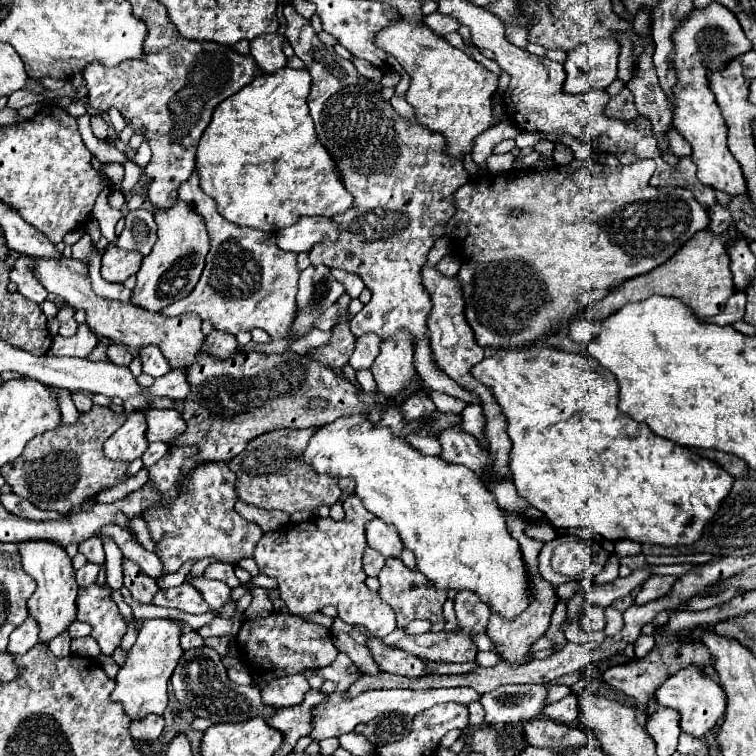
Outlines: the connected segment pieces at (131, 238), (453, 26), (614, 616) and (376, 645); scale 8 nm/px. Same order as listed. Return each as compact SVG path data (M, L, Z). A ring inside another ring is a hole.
M136 209L128 211L124 215L126 227L120 233L116 245L126 251L140 251L142 255L148 255L156 243L156 221L152 211Z
M432 13L428 17L424 17L426 25L438 33L438 35L448 35L448 33L454 33L454 31L460 31L460 21L454 21L454 17L448 17L448 15L442 15L442 13Z
M606 607L606 627L604 627L604 633L606 637L614 637L622 627L624 627L624 621L622 621L622 613L616 611L614 607Z
M368 637L366 647L370 649L372 659L386 673L396 673L396 675L406 675L406 677L422 677L422 675L426 675L424 659L408 655L404 649L384 645L382 639L378 639L378 637Z

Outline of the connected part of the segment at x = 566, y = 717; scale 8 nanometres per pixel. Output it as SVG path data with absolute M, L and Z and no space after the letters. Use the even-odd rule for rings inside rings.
M574 693L566 695L564 699L550 703L544 707L544 715L556 723L570 725L580 717L580 707L578 707L578 697Z

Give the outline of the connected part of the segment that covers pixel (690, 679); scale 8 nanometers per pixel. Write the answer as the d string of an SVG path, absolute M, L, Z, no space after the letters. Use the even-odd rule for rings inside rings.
M686 667L670 675L658 689L656 689L656 699L664 707L674 707L680 711L680 727L682 731L690 733L692 737L704 737L716 721L724 715L726 711L726 695L722 687L716 683L714 677L704 673L702 667Z

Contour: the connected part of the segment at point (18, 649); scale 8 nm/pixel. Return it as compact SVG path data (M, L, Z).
M28 617L20 627L10 637L8 653L12 655L24 655L28 649L32 649L40 641L40 627L32 617Z

